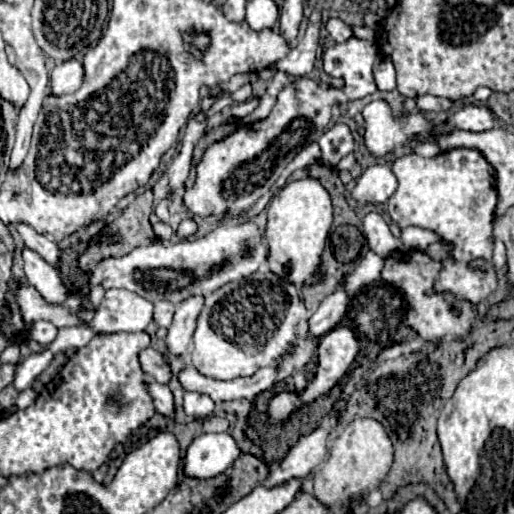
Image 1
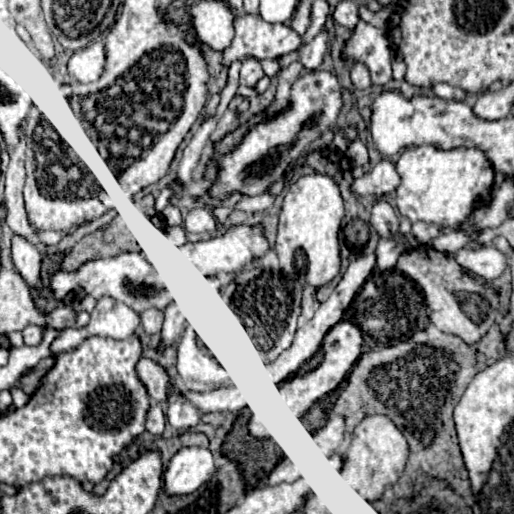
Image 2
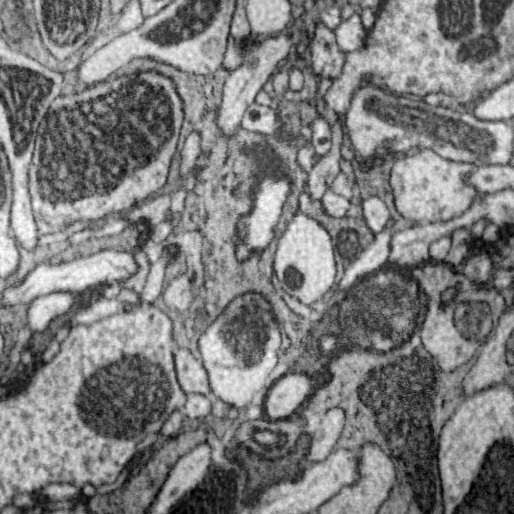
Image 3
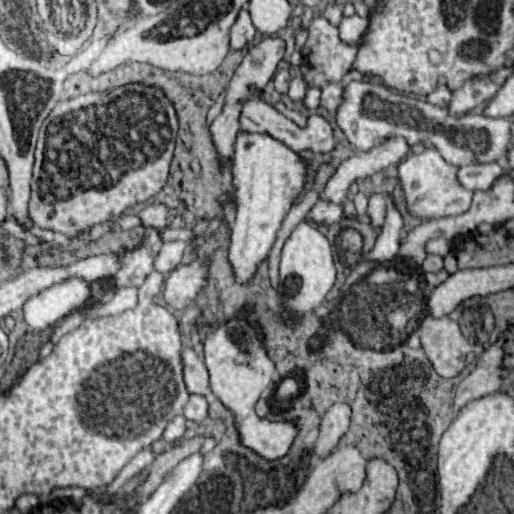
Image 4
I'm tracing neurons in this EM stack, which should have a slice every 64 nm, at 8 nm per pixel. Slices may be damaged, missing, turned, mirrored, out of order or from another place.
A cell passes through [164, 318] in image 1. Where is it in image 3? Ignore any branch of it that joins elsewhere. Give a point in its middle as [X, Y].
[177, 296]

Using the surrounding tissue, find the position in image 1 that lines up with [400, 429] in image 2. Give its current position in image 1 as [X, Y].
[385, 440]

